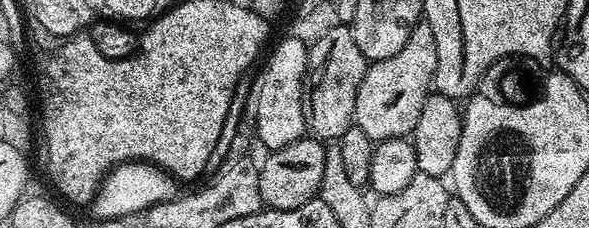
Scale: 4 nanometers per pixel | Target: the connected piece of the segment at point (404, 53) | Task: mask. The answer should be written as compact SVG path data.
M420 20L409 32L409 40L393 56L385 60L377 60L368 65L365 76L361 80L361 88L357 88L357 108L355 109L354 125L365 132L376 143L390 138L407 138L417 124L417 116L421 116L421 108L425 108L425 100L432 93L437 68L437 40L433 36L433 28L425 20Z

